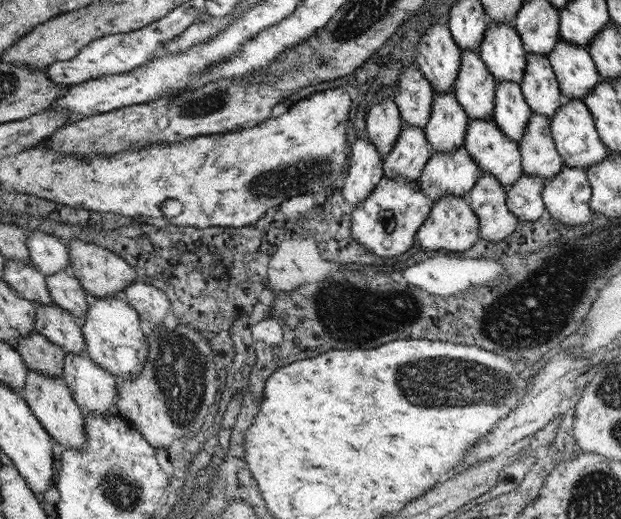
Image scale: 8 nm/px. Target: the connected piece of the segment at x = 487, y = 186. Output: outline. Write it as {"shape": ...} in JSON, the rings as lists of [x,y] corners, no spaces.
{"shape":[[[481,170],[473,190],[467,192],[467,204],[479,220],[481,240],[499,242],[515,230],[517,220],[511,216],[505,198],[507,194],[499,180],[493,174]]]}

